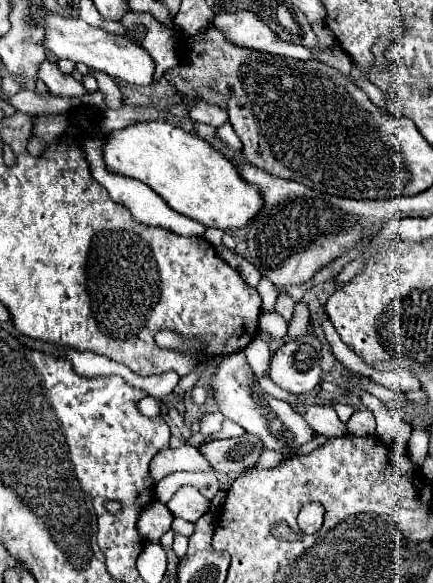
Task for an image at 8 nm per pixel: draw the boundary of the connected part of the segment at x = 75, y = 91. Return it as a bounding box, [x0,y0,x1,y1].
[40,61,86,97]

